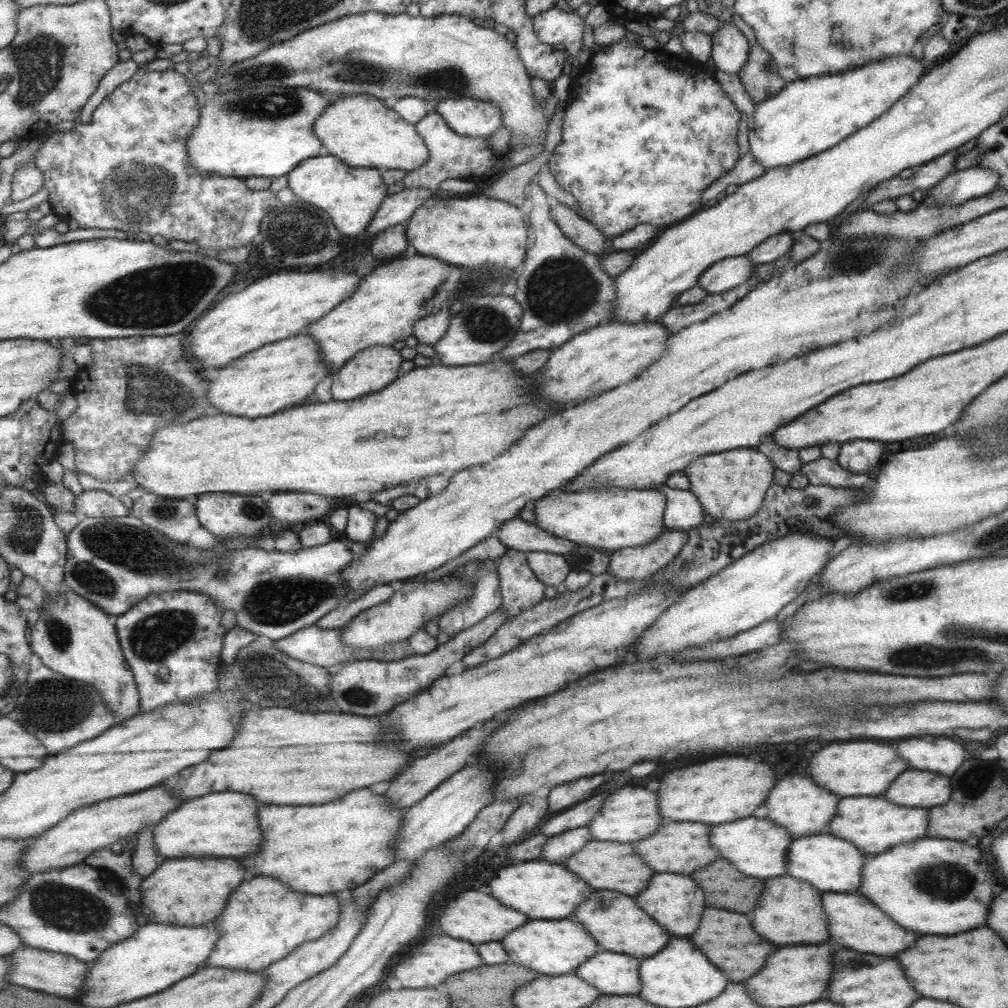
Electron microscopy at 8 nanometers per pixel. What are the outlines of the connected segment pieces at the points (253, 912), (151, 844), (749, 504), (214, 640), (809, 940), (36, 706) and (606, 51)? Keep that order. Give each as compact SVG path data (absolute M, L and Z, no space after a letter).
M254 878L244 882L234 894L230 904L226 907L224 916L218 922L218 930L222 932L222 939L204 967L217 967L240 971L260 972L270 969L277 962L292 954L298 947L310 941L325 937L330 931L336 929L342 916L342 900L336 894L310 894L298 892L290 884L284 884L278 878Z
M146 827L146 829L140 833L138 848L136 848L134 854L136 872L142 874L146 879L156 873L165 860L164 854L160 854L160 850L158 850L158 846L156 846L155 830Z
M757 447L706 454L690 463L685 473L690 479L690 491L698 498L709 519L746 520L764 501L773 483L773 462Z
M168 591L154 593L135 606L129 613L118 616L117 628L121 643L142 693L142 704L146 711L164 709L170 703L182 703L212 694L221 688L220 666L225 662L222 651L230 631L224 628L226 608L216 602L210 594L194 591Z
M782 876L766 880L766 886L760 893L758 906L754 908L752 926L768 942L776 946L788 944L822 944L828 940L826 916L822 914L820 892L810 886L810 882L798 882L794 876Z
M46 664L30 673L12 717L23 722L32 734L38 734L54 755L98 738L117 724L116 712L94 684L71 679Z
M627 34L617 44L604 46L600 52L591 54L589 61L584 64L586 74L582 76L582 88L576 88L574 100L568 103L564 118L563 141L560 143L553 154L548 166L558 177L560 184L570 193L574 194L580 202L586 220L591 222L608 239L612 236L620 236L623 232L628 232L634 226L642 223L650 223L654 226L668 226L668 224L678 223L691 217L695 212L705 208L702 200L702 193L714 180L718 180L722 174L732 170L738 163L738 126L742 120L741 112L722 90L712 74L709 74L694 61L681 59L679 56L669 54L663 48L657 50L647 50L640 44L640 36Z

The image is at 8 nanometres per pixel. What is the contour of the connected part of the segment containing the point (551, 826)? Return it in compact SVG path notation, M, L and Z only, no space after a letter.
M607 788L605 792L589 797L584 802L548 818L542 824L541 833L557 837L570 830L587 826L594 820L596 813L600 811L600 807L602 807L608 793L610 793L610 790Z

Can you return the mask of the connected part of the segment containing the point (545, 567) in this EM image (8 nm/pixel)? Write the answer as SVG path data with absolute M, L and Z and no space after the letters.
M533 551L528 554L530 564L542 582L558 589L564 589L567 578L573 571L568 558L552 552Z

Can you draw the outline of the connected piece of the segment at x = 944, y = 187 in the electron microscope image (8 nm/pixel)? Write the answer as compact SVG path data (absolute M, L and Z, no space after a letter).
M976 165L948 174L932 189L917 196L919 201L924 200L928 205L958 205L968 199L987 195L998 186L998 182L1000 173Z

